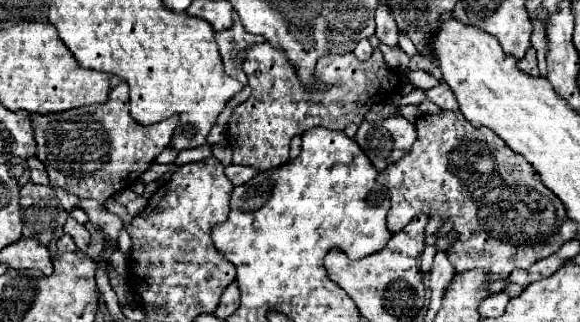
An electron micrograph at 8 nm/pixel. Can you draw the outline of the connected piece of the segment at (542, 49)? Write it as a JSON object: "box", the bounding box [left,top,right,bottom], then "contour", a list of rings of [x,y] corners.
{"box":[532,22,547,76],"contour":[[[532,22],[534,24],[534,32],[532,32],[532,46],[536,48],[538,68],[541,76],[545,76],[547,73],[546,67],[546,53],[547,53],[547,41],[545,37],[545,28],[542,28],[540,22]]]}

